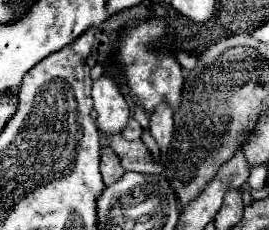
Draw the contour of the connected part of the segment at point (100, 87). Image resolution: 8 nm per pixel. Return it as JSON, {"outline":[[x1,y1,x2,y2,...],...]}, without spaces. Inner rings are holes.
{"outline":[[100,77,92,85,92,99,94,109,98,111,98,129,104,137,114,137,116,133,122,133,122,129,128,123,130,109,118,89,118,85,110,77]]}

